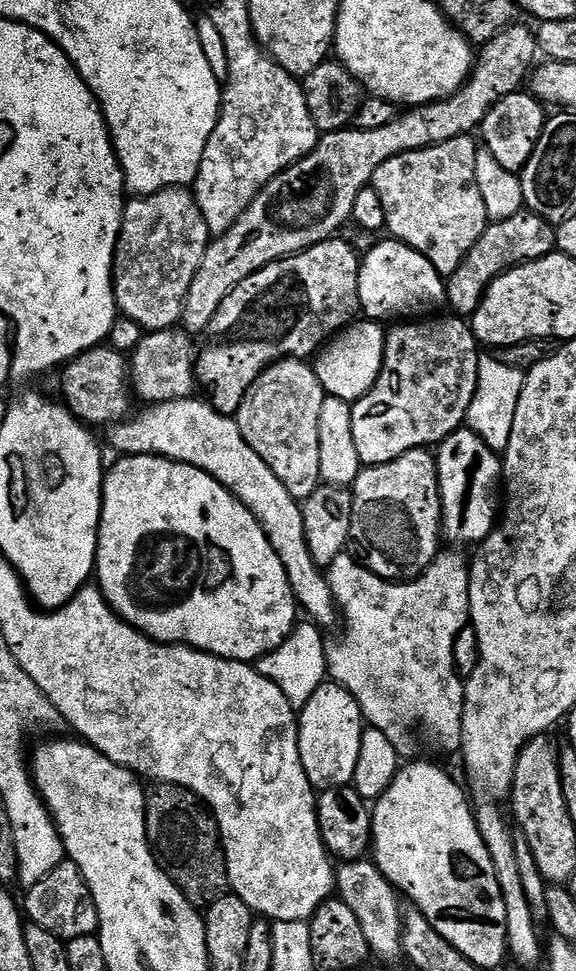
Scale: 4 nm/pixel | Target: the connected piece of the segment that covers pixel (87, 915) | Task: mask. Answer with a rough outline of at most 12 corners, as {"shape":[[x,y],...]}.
{"shape":[[74,861],[27,889],[31,923],[62,941],[97,935],[100,919]]}

